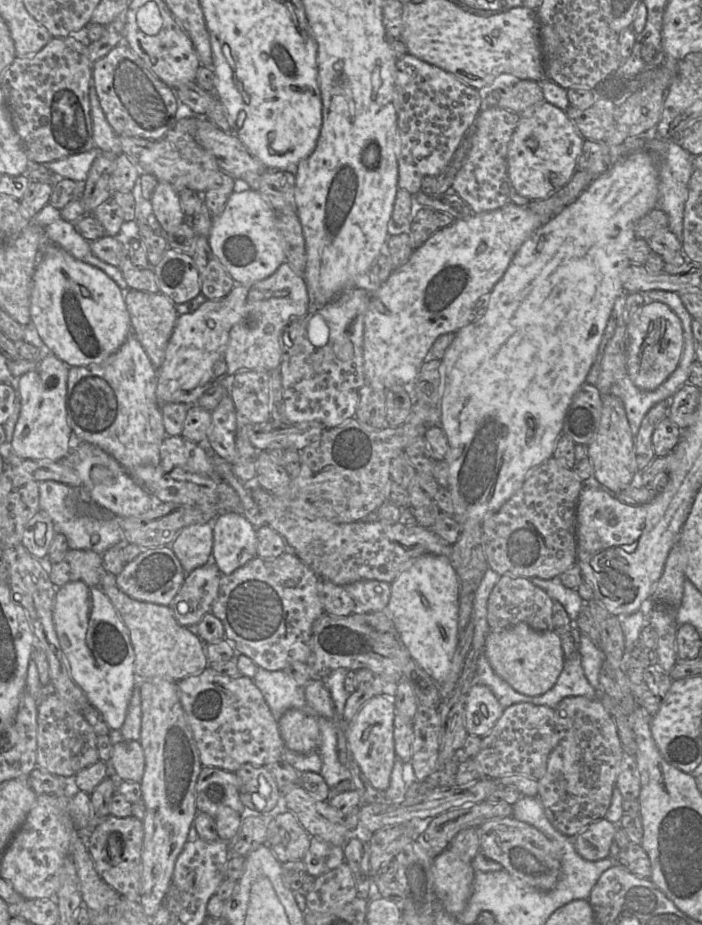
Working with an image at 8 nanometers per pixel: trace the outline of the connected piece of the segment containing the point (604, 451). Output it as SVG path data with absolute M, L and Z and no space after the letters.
M599 388L598 390L602 400L601 419L595 438L587 446L588 458L594 469L596 483L612 494L615 494L631 485L635 474L638 472L634 453L635 437L632 434L622 401L612 393L601 393Z

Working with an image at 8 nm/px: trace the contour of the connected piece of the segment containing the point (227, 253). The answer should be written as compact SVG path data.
M252 189L233 191L223 212L213 216L208 243L237 284L263 280L286 261L283 238L276 226L275 209L265 197Z

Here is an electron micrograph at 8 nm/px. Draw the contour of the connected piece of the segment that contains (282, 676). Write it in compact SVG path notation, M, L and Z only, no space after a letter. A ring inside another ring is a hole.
M258 668L252 680L261 691L277 721L289 709L299 709L306 713L312 713L307 706L304 686L283 670L269 671Z

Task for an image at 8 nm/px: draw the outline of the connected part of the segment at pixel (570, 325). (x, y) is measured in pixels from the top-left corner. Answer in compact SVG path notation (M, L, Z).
M646 151L627 155L614 162L604 174L596 177L581 195L537 229L518 249L502 278L490 292L488 308L478 321L462 327L446 349L440 366L443 393L440 400L440 426L448 440L444 462L447 468L447 490L454 507L454 520L461 525L467 520L483 522L499 510L523 485L536 467L553 457L558 438L562 435L564 418L575 393L586 382L594 364L601 340L616 298L624 291L620 274L630 265L627 249L636 239L634 224L658 204L658 166L654 156Z

